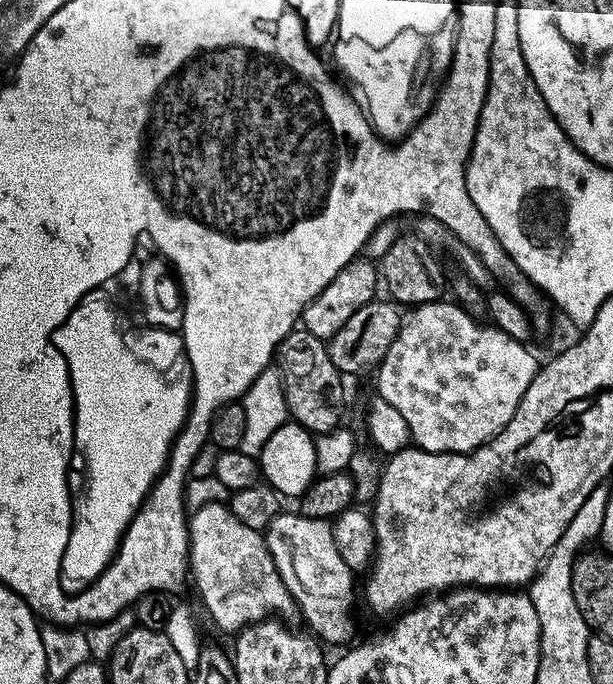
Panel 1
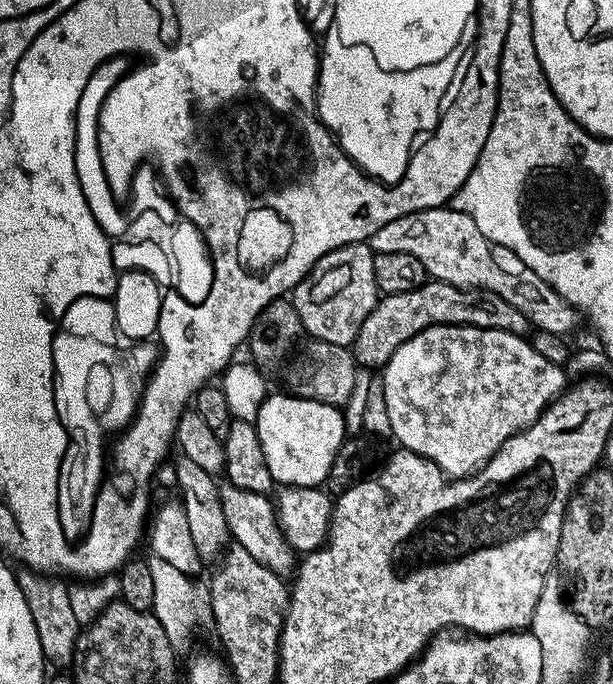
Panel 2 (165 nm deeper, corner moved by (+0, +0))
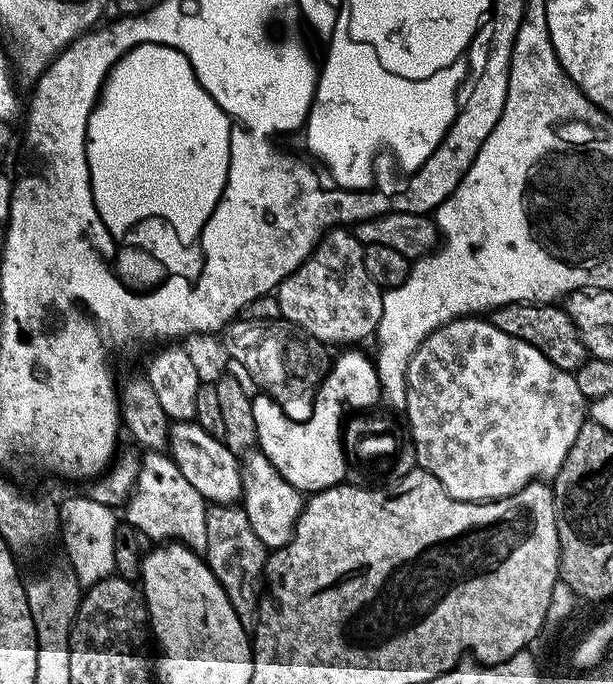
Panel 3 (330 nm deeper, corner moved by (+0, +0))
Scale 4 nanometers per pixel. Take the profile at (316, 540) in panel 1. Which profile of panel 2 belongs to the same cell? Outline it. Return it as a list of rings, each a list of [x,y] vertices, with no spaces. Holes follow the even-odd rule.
[[[227,482],[221,483],[219,487],[222,512],[226,514],[229,537],[250,554],[254,554],[254,558],[258,558],[262,566],[274,570],[274,574],[282,578],[291,577],[297,567],[298,556],[286,542],[280,524],[276,521],[276,507],[273,501],[265,494],[238,490],[238,486]]]

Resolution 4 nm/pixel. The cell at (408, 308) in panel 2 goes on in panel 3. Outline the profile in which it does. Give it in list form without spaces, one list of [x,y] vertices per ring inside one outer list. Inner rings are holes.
[[[555,303],[504,304],[501,308],[491,309],[490,319],[494,326],[498,326],[498,330],[502,330],[502,334],[510,334],[510,338],[518,338],[534,346],[563,372],[574,373],[590,356],[568,313]]]

